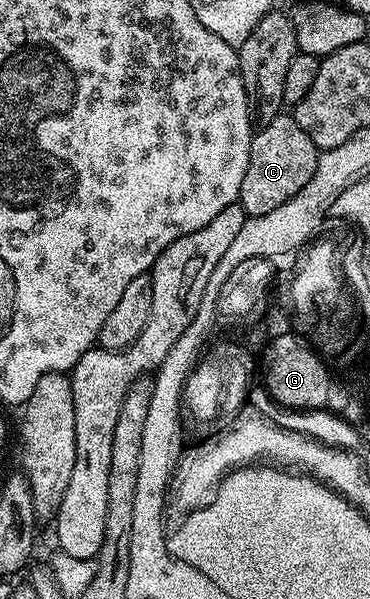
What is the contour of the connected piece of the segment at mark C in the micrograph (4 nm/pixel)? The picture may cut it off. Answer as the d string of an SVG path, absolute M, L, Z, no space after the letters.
M283 113L277 115L268 125L257 128L250 140L250 156L248 157L248 169L244 173L244 181L240 181L240 193L238 202L245 209L247 216L272 213L272 209L280 209L316 173L320 148L314 144L312 137L296 125L293 114Z

